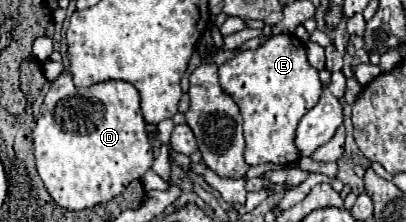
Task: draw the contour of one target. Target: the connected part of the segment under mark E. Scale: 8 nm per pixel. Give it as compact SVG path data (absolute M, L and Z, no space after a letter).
M278 34L256 50L238 50L232 60L218 68L218 78L222 90L232 96L244 118L246 164L284 166L298 162L300 150L294 144L296 124L304 112L316 106L316 100L320 100L322 94L318 70L310 66L304 42L294 34Z

